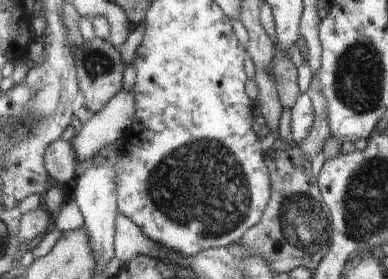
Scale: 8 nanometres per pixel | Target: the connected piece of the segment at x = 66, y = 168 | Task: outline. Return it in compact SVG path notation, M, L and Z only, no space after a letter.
M59 139L47 147L45 167L57 182L67 184L70 179L76 178L77 163L76 151L67 140Z

